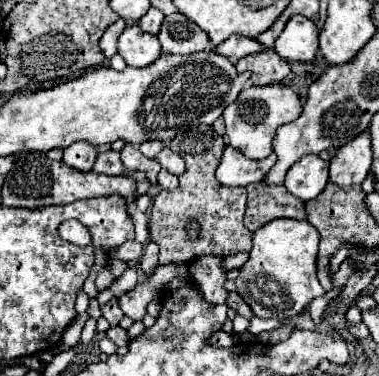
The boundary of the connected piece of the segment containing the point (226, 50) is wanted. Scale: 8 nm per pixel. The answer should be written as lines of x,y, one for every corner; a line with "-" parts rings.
233,35
227,41
223,41
221,45
213,47
213,53
219,53
219,55
223,55
223,57
227,57
227,59
231,59
235,63
241,57
247,57
251,53
257,53
259,49
261,49
261,45
255,39

